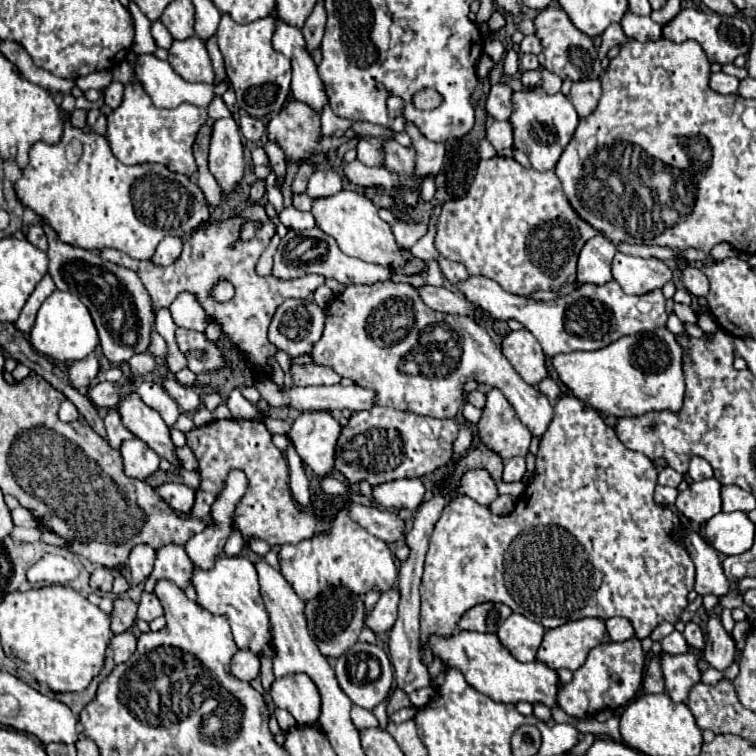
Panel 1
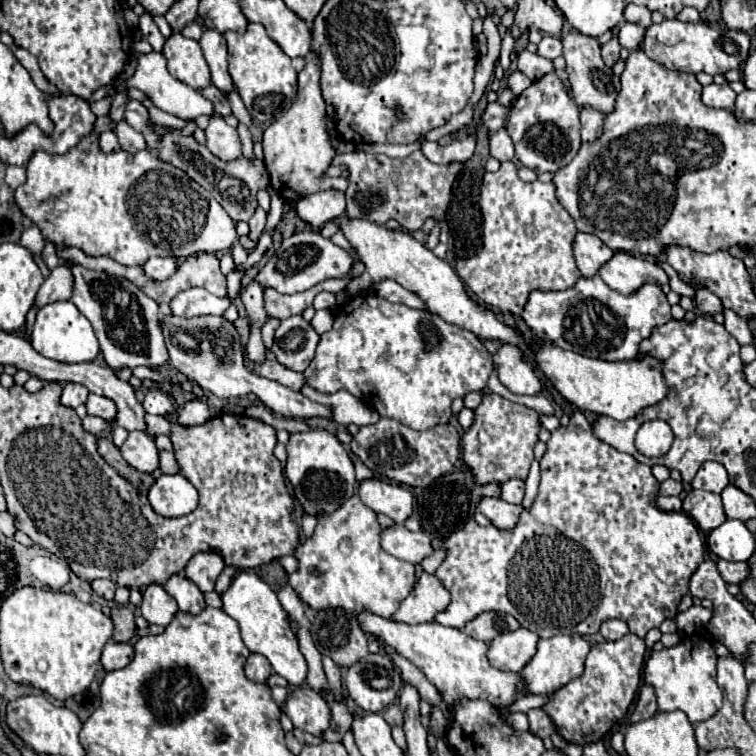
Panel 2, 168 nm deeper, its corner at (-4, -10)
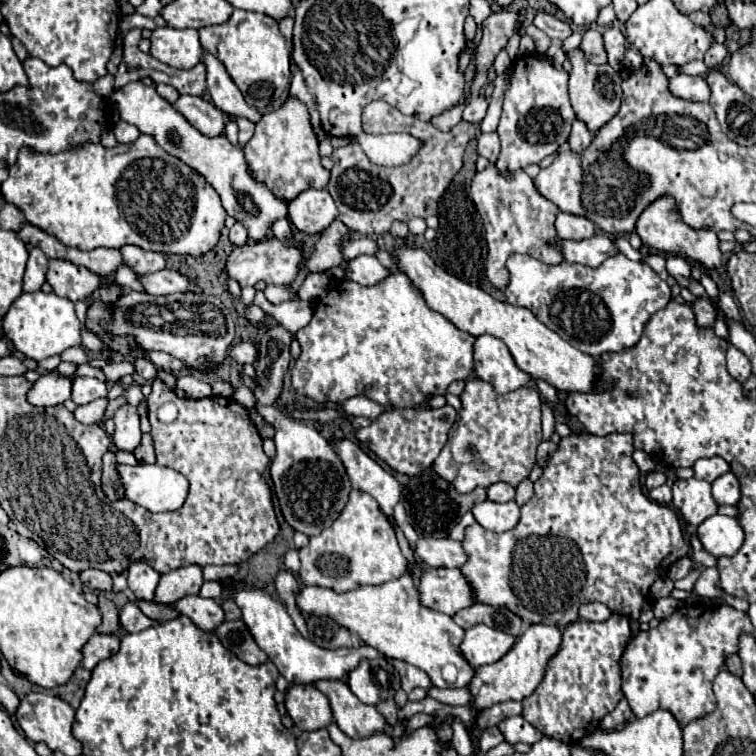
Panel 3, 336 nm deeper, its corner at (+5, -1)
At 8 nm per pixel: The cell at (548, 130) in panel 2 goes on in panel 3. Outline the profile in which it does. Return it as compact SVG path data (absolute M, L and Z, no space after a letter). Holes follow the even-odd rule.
M541 54L519 56L509 74L509 86L503 100L503 114L497 128L501 138L501 154L495 162L501 174L513 178L513 174L529 164L539 164L545 156L559 150L567 142L575 112L567 94L569 74L557 70Z

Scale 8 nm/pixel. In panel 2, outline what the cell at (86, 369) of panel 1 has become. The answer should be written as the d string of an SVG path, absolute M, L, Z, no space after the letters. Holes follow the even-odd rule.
M66 383L60 401L62 401L62 405L76 409L78 405L86 403L88 395L90 395L90 391L86 391L86 387L82 387L80 383Z

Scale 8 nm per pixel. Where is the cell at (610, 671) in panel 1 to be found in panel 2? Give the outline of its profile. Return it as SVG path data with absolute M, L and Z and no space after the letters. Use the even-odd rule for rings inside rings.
M628 633L618 641L596 643L586 659L584 673L560 687L552 699L542 707L554 721L558 733L576 745L600 741L620 719L630 711L630 705L636 699L636 693L642 683L642 665L644 665L646 645L644 639Z

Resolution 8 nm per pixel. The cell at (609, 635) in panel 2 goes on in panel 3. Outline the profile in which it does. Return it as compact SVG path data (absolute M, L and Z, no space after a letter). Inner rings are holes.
M587 602L579 606L579 618L591 620L591 622L603 622L611 616L611 610L601 602Z

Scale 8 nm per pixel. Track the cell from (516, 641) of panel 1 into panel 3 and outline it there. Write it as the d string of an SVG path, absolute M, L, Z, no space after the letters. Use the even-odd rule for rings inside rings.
M481 624L465 630L465 638L459 650L473 668L479 668L483 664L493 664L499 658L503 658L511 650L515 640L517 638L511 634L505 634L501 630L493 630Z

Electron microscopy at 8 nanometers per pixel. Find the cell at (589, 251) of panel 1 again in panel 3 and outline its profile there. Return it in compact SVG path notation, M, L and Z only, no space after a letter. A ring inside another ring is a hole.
M559 212L555 220L555 230L559 238L571 238L571 240L583 240L591 238L595 234L595 224L587 218Z

